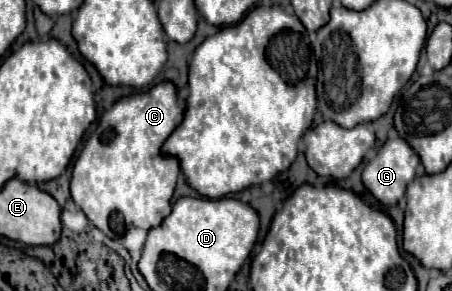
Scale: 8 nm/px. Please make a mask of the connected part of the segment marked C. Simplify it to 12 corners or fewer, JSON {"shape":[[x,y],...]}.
{"shape":[[176,87],[122,97],[74,163],[70,195],[104,235],[158,227],[180,165]]}

